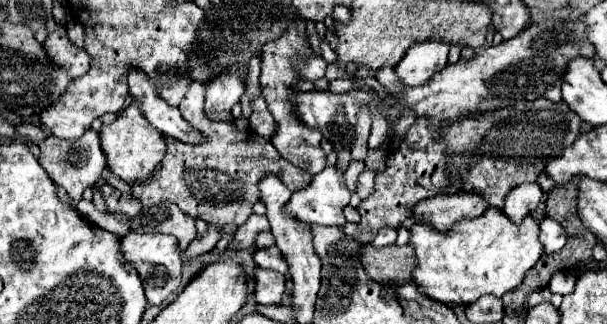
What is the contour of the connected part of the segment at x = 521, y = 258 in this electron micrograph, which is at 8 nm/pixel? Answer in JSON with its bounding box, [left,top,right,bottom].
[410,208,544,306]

